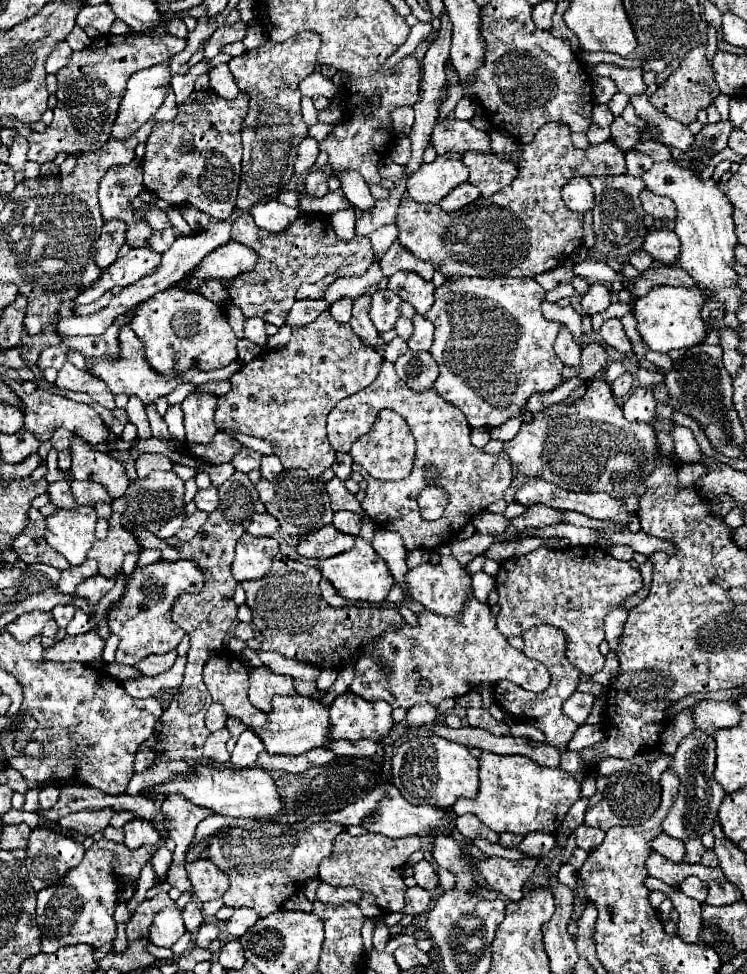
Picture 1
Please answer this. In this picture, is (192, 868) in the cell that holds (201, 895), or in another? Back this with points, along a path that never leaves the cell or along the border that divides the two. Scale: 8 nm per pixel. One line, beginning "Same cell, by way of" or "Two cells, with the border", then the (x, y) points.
Same cell, by way of (197, 882)

